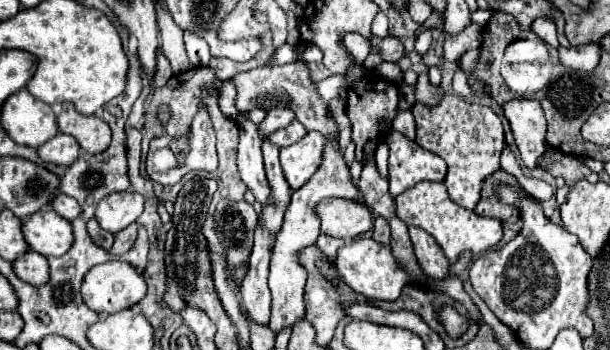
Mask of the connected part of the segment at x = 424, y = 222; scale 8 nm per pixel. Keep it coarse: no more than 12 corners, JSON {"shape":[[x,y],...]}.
{"shape":[[440,182],[396,198],[396,216],[434,236],[450,264],[502,240],[502,222],[454,204]]}

